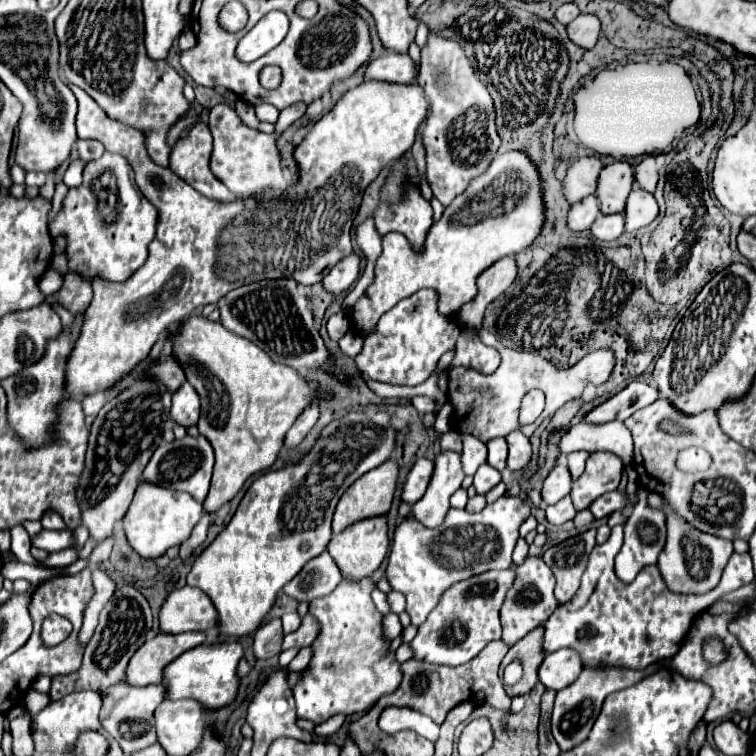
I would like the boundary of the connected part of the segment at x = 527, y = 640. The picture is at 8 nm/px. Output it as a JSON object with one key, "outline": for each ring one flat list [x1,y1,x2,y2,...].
{"outline":[[538,627,536,631,528,633,524,639,520,639,520,643,516,643,516,647,512,647,504,661,500,671,504,671,504,667,508,663,512,663,514,659,518,659,524,667,524,675,516,685,504,685,506,693,510,697,514,695,526,695,532,691,532,687,538,683,538,667,544,659,544,651,542,651,542,635,544,635,544,627]]}

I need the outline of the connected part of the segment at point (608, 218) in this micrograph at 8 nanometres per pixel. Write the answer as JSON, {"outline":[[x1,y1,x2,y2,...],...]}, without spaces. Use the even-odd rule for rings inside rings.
{"outline":[[620,213,616,215,600,215,592,227,590,233,600,241,614,241,624,233,624,219]]}

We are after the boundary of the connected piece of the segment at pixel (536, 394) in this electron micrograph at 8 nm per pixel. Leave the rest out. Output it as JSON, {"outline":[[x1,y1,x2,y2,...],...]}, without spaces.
{"outline":[[530,390,522,399,519,422,527,424,534,422,542,413,545,405,545,396,540,390]]}

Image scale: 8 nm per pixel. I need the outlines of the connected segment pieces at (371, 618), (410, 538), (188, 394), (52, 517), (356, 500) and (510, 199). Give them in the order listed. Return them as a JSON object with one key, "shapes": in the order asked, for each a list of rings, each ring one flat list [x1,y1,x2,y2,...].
{"shapes":[[[370,577,362,579,360,583,342,581,330,595,318,597,310,603,310,611,322,623,322,633,312,643,314,657,310,661,310,667,304,671,304,677,292,689,294,699,296,699,296,711,298,711,300,719,310,719,314,723,322,723,336,713,352,715,352,713,366,711,382,695,396,691,396,687,400,685,400,679,402,679,400,663,394,659,394,653,388,653,390,643,382,637,382,615,376,611,372,597,370,597,374,587,376,585]],[[500,497,492,505,486,505,480,513,468,513,466,509,450,509,444,523,436,529,424,527,412,515,398,521,390,557,386,567,386,579,392,591,400,591,406,597,406,613,412,625,420,627,428,617,428,611,436,607,442,591,452,583,470,579,490,569,512,567,512,551,518,541,520,525,530,517,530,505,522,497]],[[182,383,178,391,174,391,172,397,172,419,178,421,180,425,188,427,198,423,198,413,200,413,200,397,196,389,190,383]],[[48,511,48,515,44,515,44,519,42,519,42,527,44,527,44,529,66,529,62,517,56,515,54,511]],[[388,459,384,461,380,467,368,471,366,475,362,475,356,483,352,483,352,487,348,487,348,491,340,497,336,511,334,511,334,521,332,521,332,531,340,533,344,531,348,525,358,523,362,519,370,519,370,517,380,517,384,515,394,499,394,489,396,489,396,477,398,477,398,463]],[[522,151,498,155,490,167,444,209,442,217,430,227,422,251,414,251,402,233,388,233,382,239,384,251,376,261,374,281,356,301,348,317,358,327,356,331,366,335,398,301,432,287,440,291,440,315,456,319,462,305,470,303,478,293,476,277,504,255,516,255,528,247,532,239,538,237,542,225,544,203,534,163]]]}

